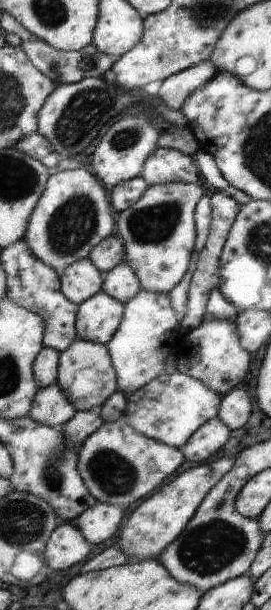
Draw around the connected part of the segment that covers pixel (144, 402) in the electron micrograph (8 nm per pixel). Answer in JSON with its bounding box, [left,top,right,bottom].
[125,371,223,451]

